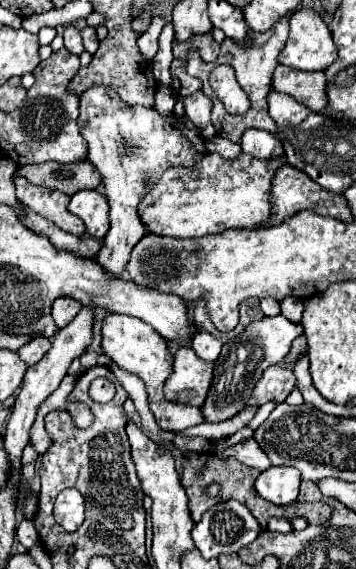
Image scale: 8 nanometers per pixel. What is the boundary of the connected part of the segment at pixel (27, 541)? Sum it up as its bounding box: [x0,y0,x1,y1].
[16,520,38,550]

